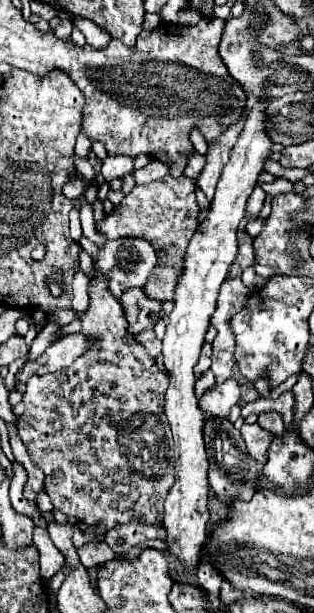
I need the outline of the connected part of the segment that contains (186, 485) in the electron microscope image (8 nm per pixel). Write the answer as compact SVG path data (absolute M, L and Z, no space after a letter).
M258 100L252 108L252 116L248 116L244 124L244 132L238 136L236 146L232 148L232 156L222 170L222 176L216 186L214 200L210 202L208 216L200 222L194 232L188 250L182 262L182 274L176 282L174 290L174 308L166 320L166 334L162 338L162 356L164 368L168 372L170 384L166 390L166 418L174 436L174 456L176 456L176 482L164 500L164 518L162 526L166 530L166 552L176 556L186 570L192 570L200 564L202 544L206 540L206 524L208 524L208 458L204 450L204 414L198 408L198 400L194 396L194 366L200 356L200 348L204 344L204 336L210 326L210 318L216 308L216 296L222 282L228 278L228 270L236 258L238 242L236 230L240 220L244 218L246 202L258 182L258 174L268 160L272 142L264 132L264 102Z

